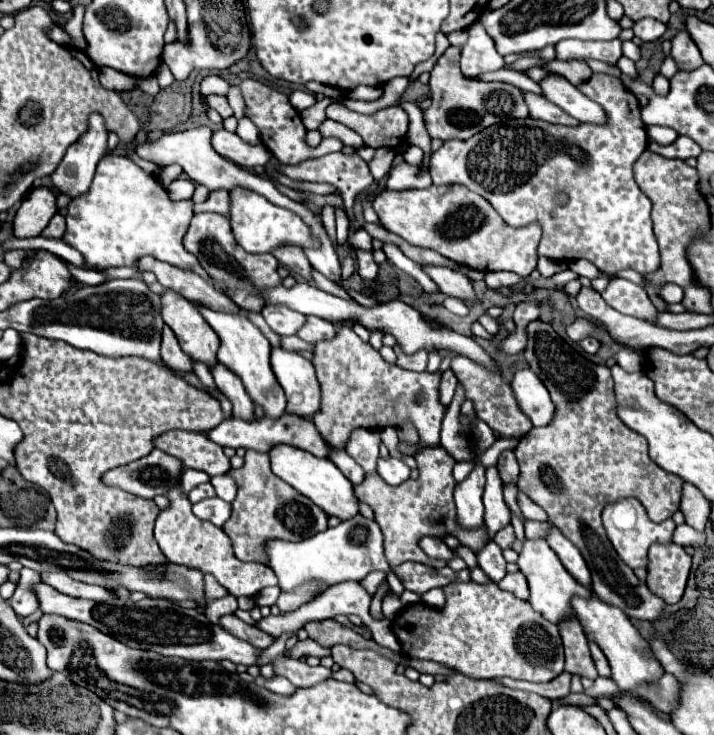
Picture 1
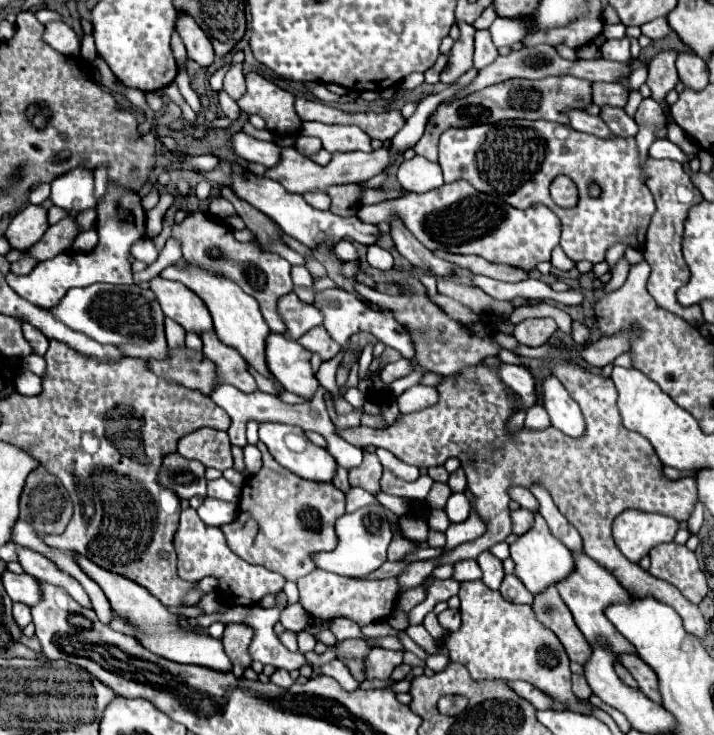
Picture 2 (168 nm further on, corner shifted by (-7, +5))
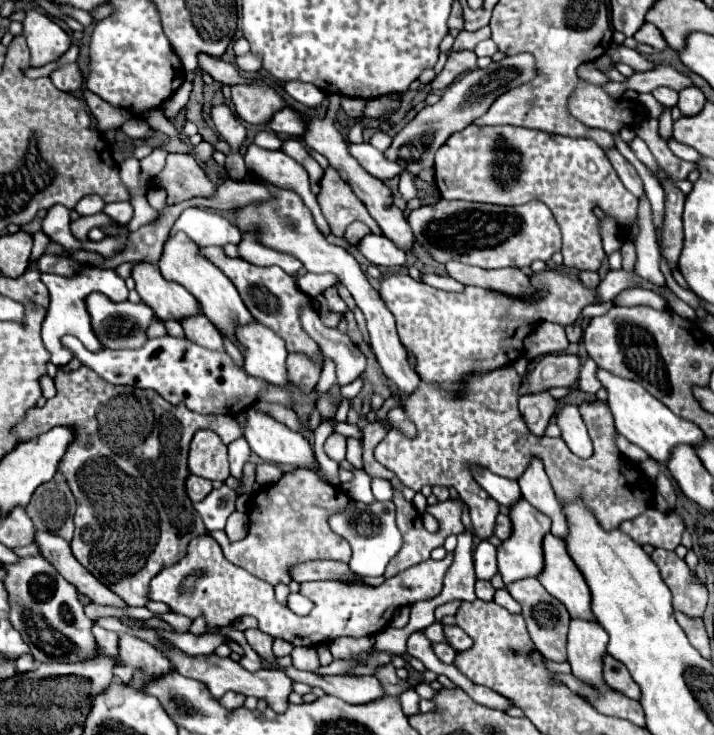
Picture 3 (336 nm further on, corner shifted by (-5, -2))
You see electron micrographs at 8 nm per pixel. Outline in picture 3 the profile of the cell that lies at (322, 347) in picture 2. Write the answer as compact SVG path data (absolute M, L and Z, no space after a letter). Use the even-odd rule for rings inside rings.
M294 352L294 354L288 354L288 376L290 376L290 382L304 390L304 392L310 392L318 380L320 380L320 374L322 374L322 366L320 366L320 360L316 358L310 358L302 352Z

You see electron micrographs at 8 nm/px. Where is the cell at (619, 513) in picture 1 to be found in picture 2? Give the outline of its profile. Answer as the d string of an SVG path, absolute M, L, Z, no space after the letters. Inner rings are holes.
M630 509L614 519L614 541L618 549L634 563L648 555L652 547L674 541L676 531L678 521L660 513Z

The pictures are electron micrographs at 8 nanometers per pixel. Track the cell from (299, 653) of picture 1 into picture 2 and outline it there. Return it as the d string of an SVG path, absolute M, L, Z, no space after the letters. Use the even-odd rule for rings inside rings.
M346 639L342 643L336 643L332 649L338 651L338 659L344 661L344 665L348 665L348 669L352 669L354 677L360 679L360 683L362 683L362 679L366 679L364 677L364 659L370 651L368 643L364 643L360 639Z

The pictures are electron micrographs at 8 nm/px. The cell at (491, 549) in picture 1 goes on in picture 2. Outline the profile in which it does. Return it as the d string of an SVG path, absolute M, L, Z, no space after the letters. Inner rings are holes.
M488 551L480 553L478 557L478 565L482 569L482 581L486 587L490 589L498 589L500 587L500 581L504 579L504 569L502 569L502 561L496 559L494 555L490 555Z

